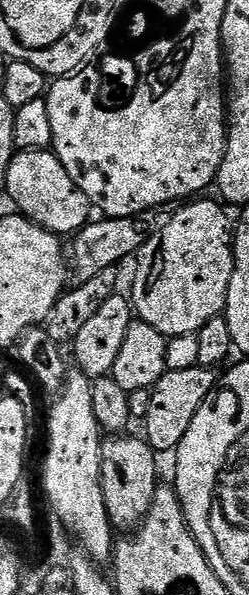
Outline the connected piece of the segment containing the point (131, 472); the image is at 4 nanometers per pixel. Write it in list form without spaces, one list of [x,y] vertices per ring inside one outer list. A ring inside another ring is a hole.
[[[122,433],[109,437],[101,445],[101,484],[103,501],[107,505],[109,520],[121,533],[129,533],[140,527],[153,503],[159,486],[157,480],[158,452],[144,438],[132,439],[132,434]]]

